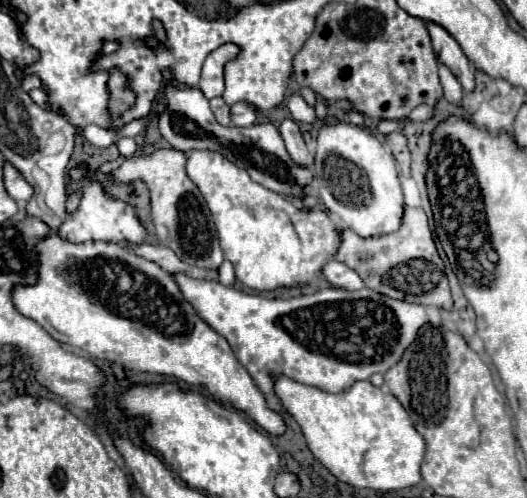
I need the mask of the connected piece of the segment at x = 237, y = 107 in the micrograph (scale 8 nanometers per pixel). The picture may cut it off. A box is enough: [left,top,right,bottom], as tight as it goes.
[231,103,255,127]

